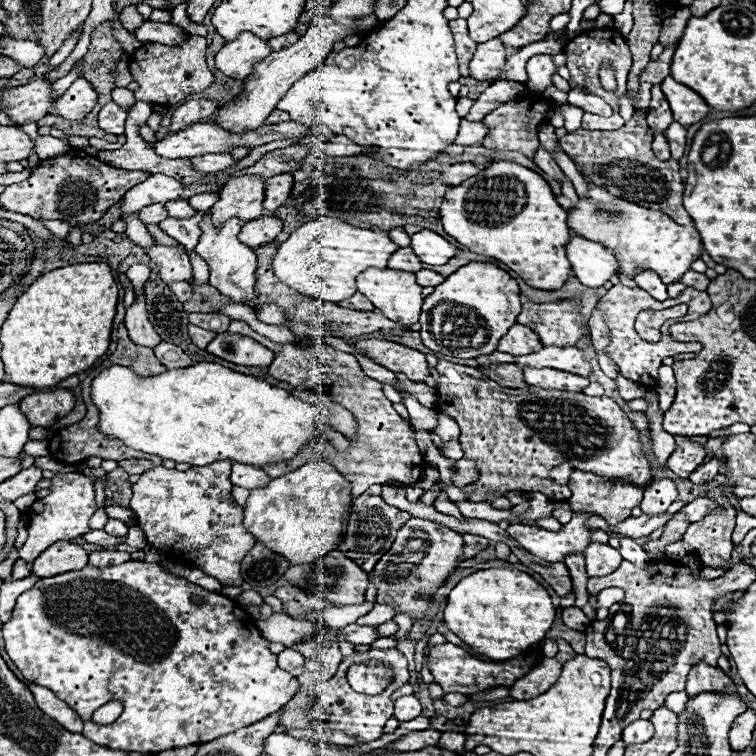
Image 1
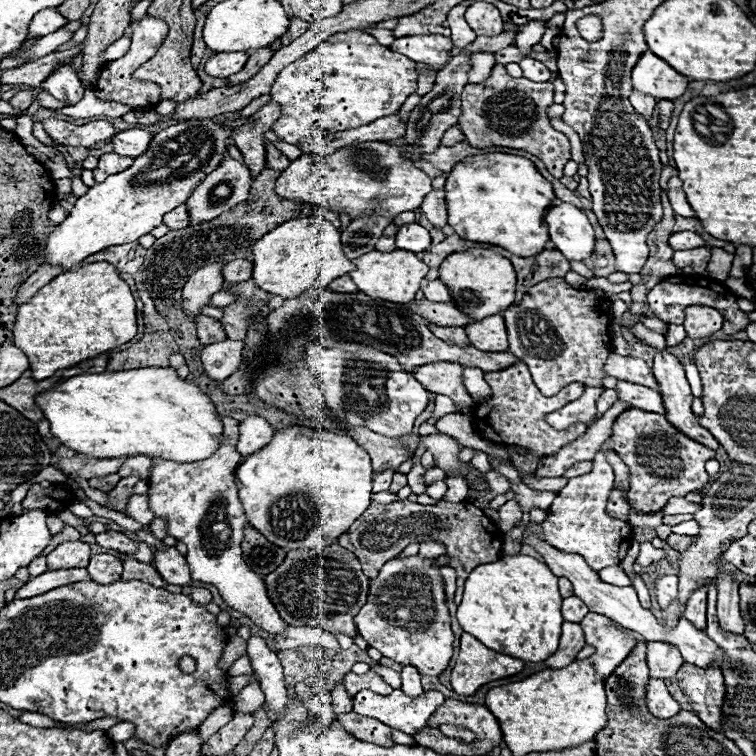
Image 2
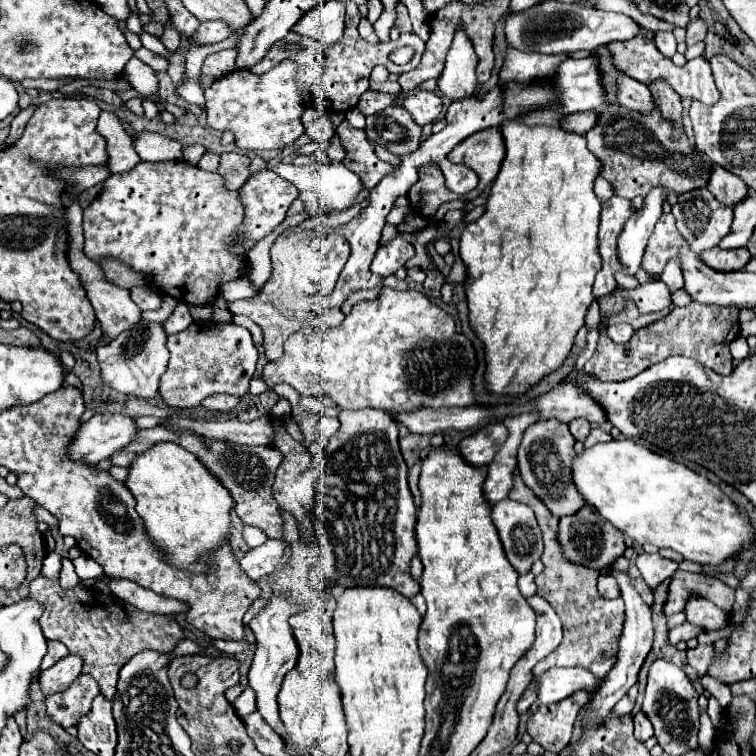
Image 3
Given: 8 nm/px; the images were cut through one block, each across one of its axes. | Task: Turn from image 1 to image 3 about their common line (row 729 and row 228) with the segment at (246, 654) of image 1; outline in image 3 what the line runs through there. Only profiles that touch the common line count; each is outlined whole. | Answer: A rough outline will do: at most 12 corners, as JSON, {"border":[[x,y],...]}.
{"border":[[184,160],[112,174],[84,254],[206,306],[244,276],[244,204]]}

